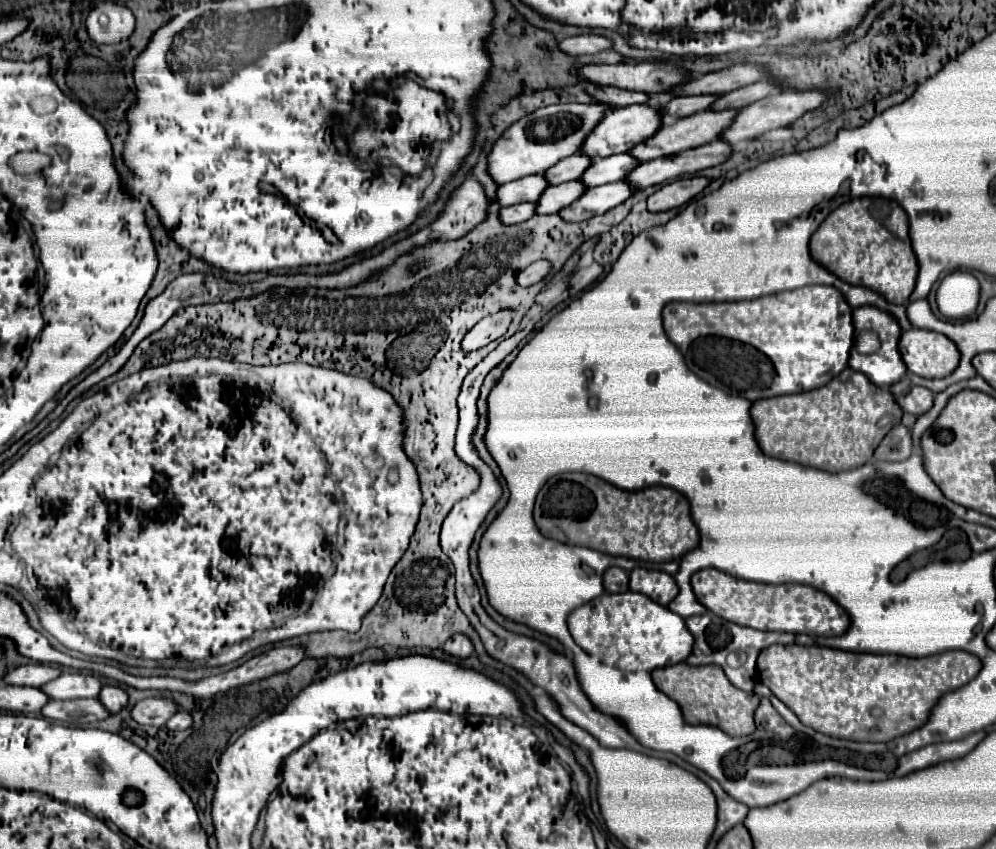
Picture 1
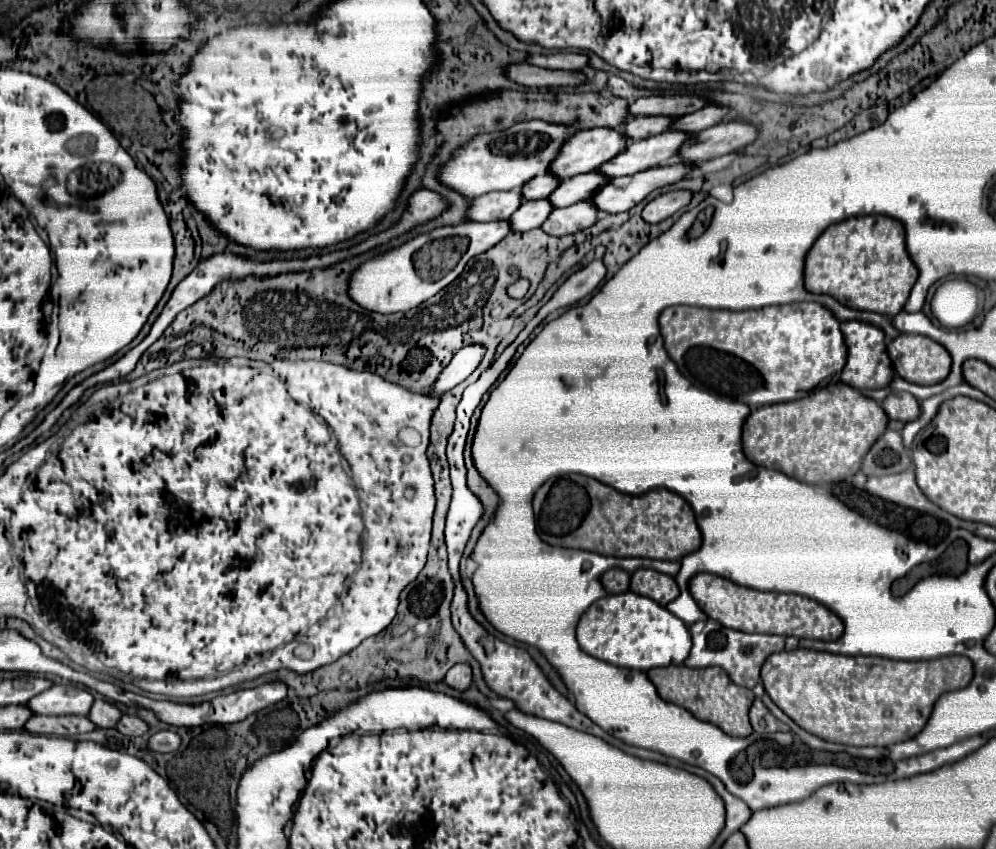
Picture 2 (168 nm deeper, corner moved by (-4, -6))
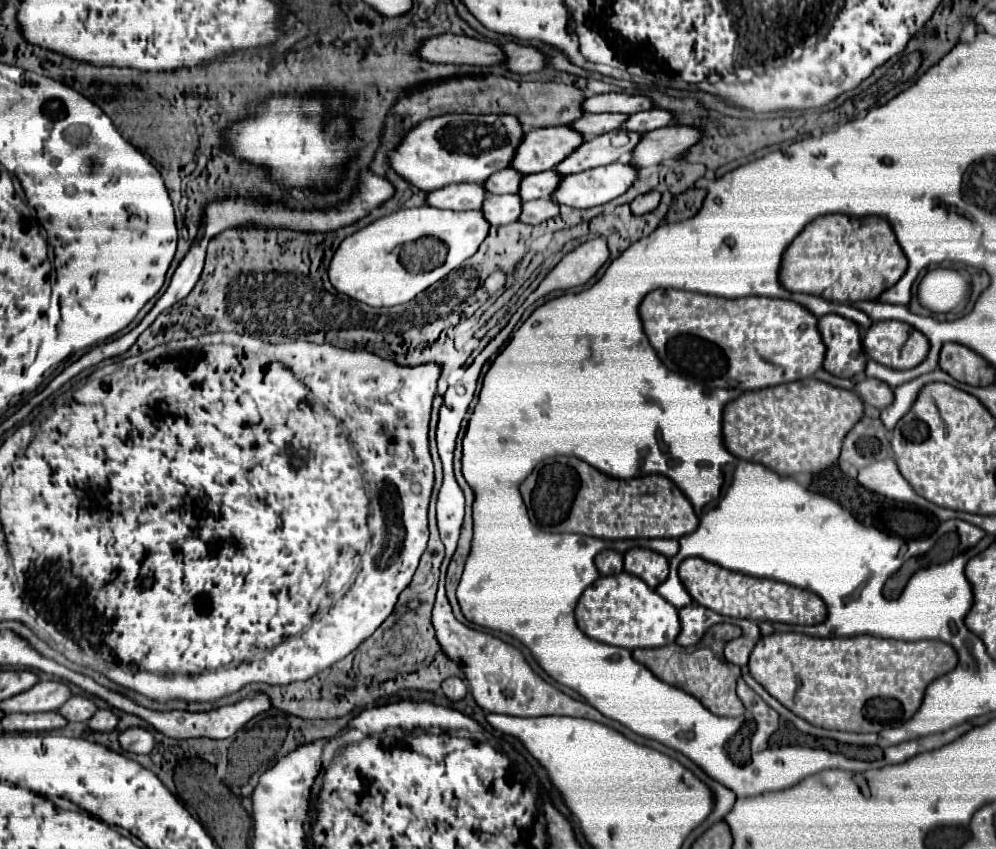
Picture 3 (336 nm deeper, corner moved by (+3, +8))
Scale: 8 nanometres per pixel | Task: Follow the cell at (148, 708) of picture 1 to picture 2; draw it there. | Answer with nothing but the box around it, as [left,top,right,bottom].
[116,716,150,736]

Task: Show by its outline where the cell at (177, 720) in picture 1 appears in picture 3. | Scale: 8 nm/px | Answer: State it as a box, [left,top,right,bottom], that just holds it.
[119,728,153,754]

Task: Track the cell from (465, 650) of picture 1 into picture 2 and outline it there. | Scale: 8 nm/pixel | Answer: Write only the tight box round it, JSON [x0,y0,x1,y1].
[446,664,472,690]

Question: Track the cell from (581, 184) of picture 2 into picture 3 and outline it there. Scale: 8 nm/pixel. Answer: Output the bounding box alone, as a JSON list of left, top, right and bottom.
[517,170,561,202]

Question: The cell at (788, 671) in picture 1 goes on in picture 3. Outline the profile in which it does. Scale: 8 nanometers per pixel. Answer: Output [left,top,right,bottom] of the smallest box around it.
[751,632,957,732]

